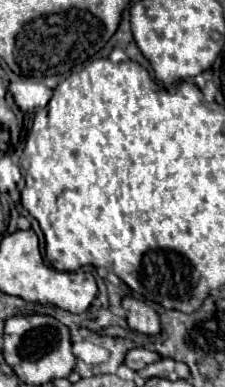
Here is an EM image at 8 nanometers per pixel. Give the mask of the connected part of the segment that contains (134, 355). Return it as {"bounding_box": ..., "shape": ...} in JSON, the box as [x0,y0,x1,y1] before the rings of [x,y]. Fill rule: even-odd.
{"bounding_box":[125,348,161,370],"shape":[[[133,348],[127,352],[125,356],[125,366],[129,366],[131,370],[141,370],[145,368],[147,364],[153,364],[157,362],[161,356],[151,352],[151,350],[145,350],[145,348]]]}

